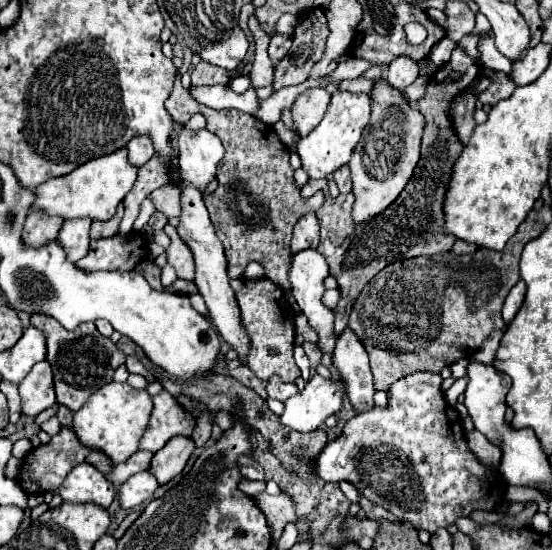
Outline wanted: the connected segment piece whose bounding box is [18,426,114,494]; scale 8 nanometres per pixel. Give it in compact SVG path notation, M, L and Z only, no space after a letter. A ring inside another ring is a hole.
M64 426L56 436L52 436L52 440L44 448L36 448L26 456L26 460L22 462L22 472L18 476L18 484L22 486L22 490L26 494L44 494L48 490L58 490L58 486L66 478L66 474L82 462L90 462L102 474L110 474L114 468L112 462L108 462L106 454L100 454L98 450L88 450L88 446L80 444L80 440L76 438L76 432L72 428Z

